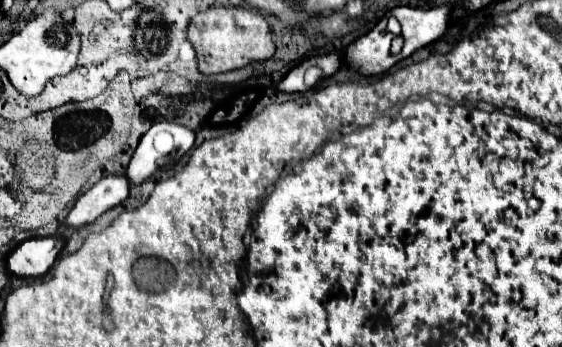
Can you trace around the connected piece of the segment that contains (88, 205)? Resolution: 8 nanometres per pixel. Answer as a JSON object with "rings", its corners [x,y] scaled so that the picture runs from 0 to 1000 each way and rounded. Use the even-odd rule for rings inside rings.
{"rings":[[[221,504],[181,510],[164,545],[139,568],[135,591],[117,625],[117,648],[142,660],[167,643],[192,602],[214,591],[228,568],[228,522]]]}

